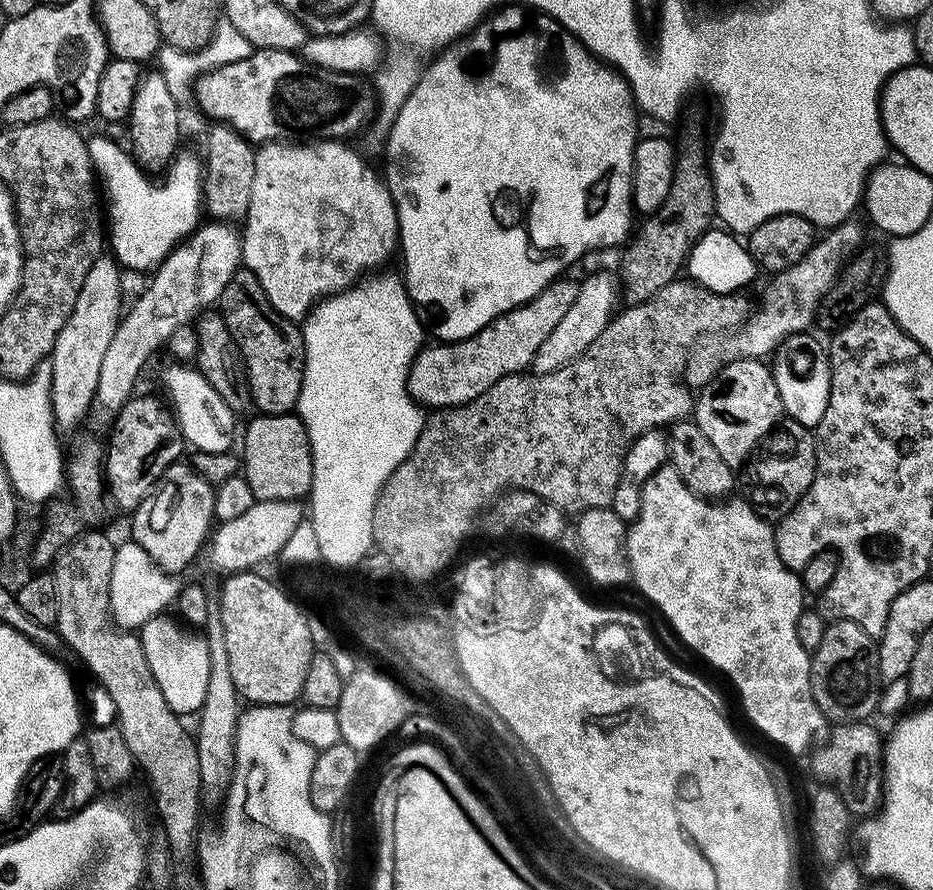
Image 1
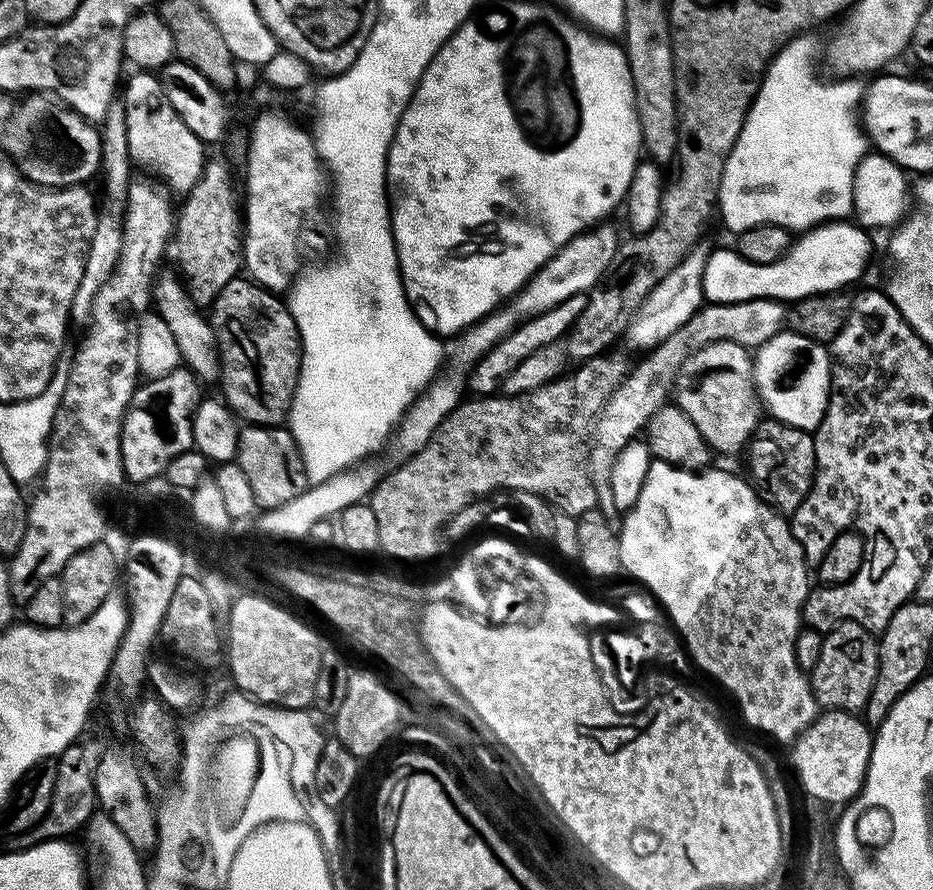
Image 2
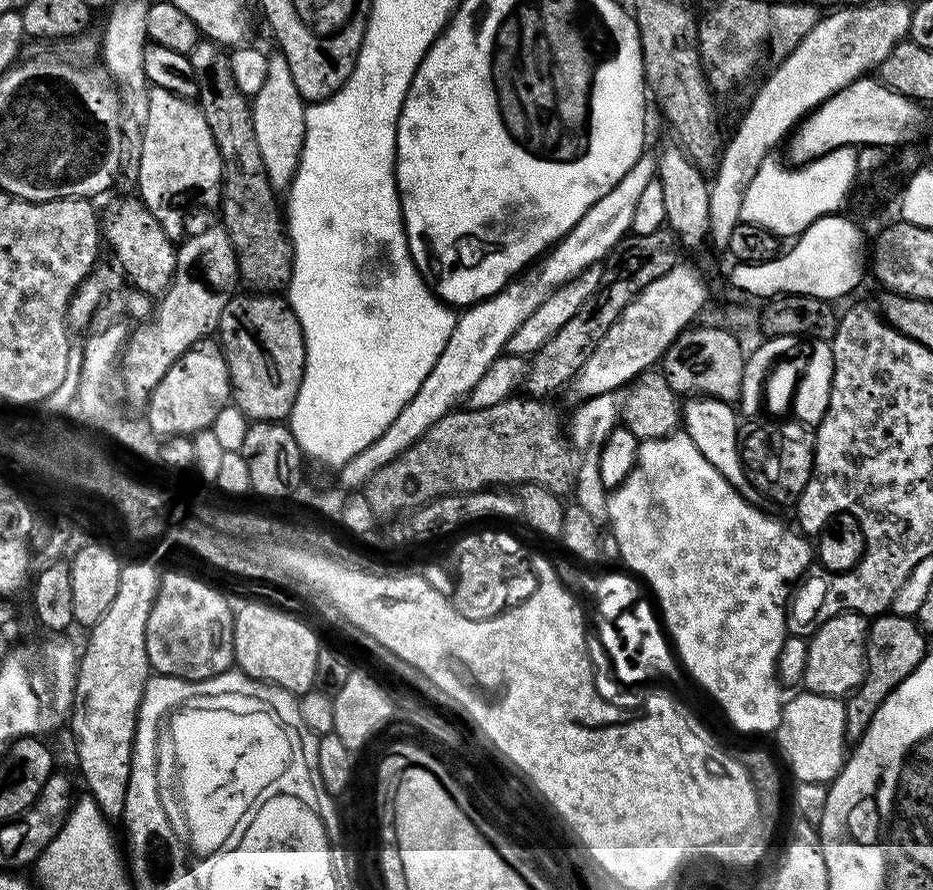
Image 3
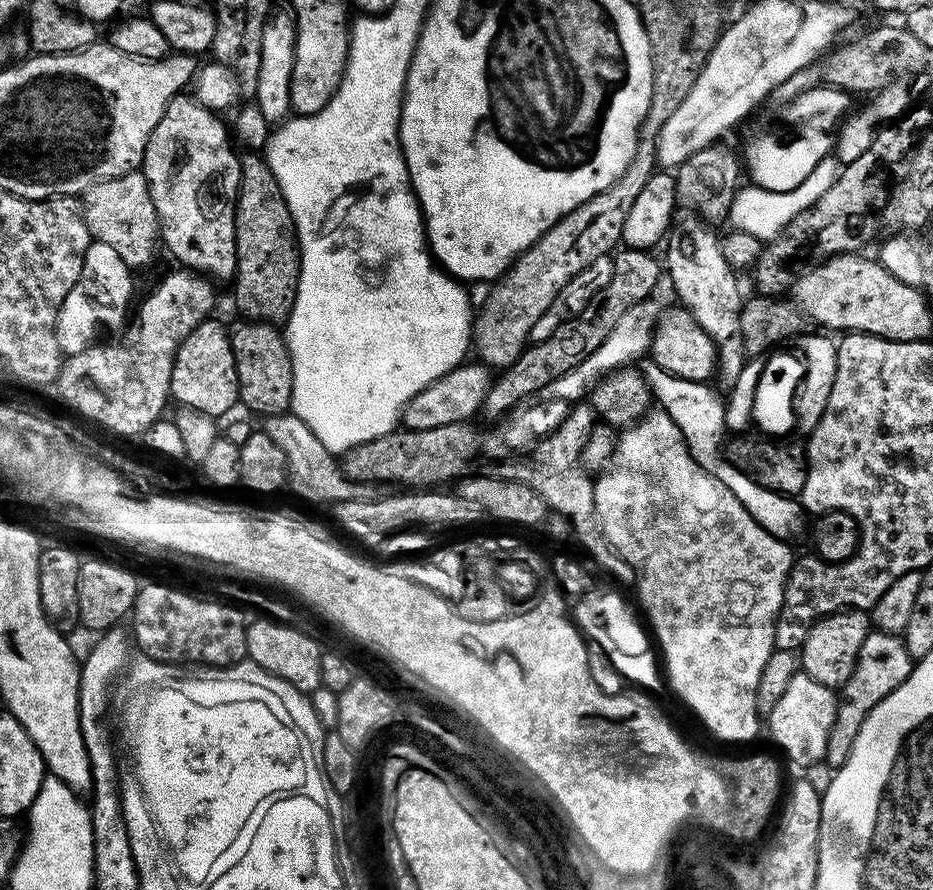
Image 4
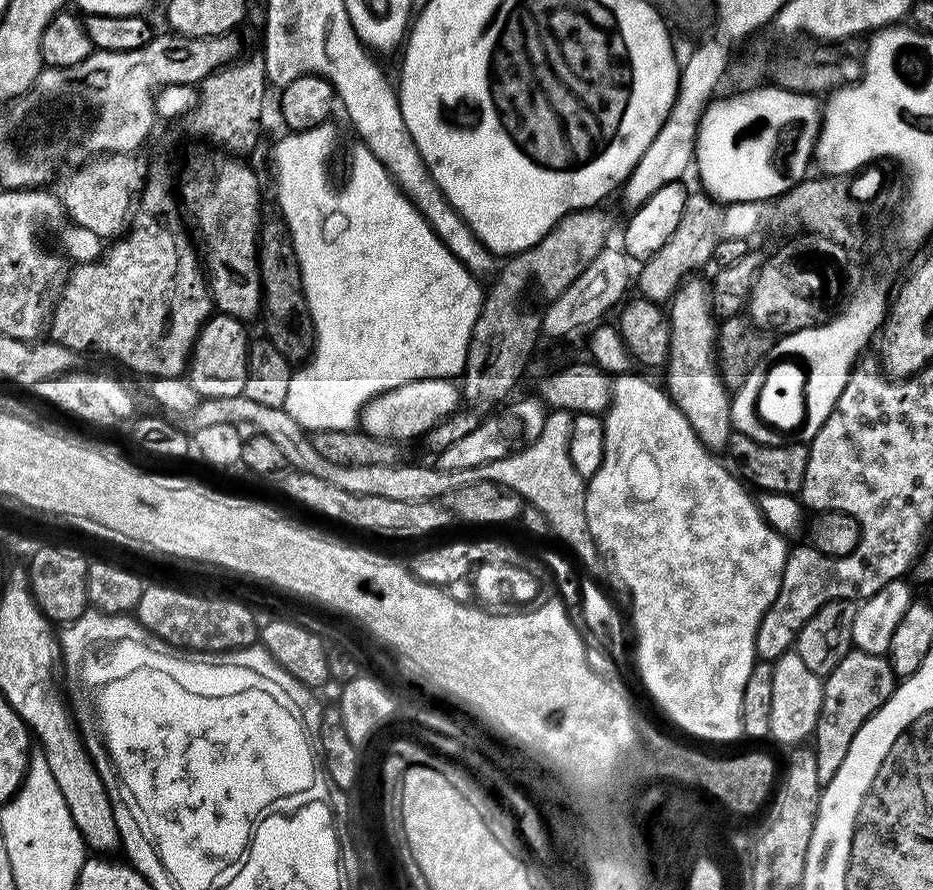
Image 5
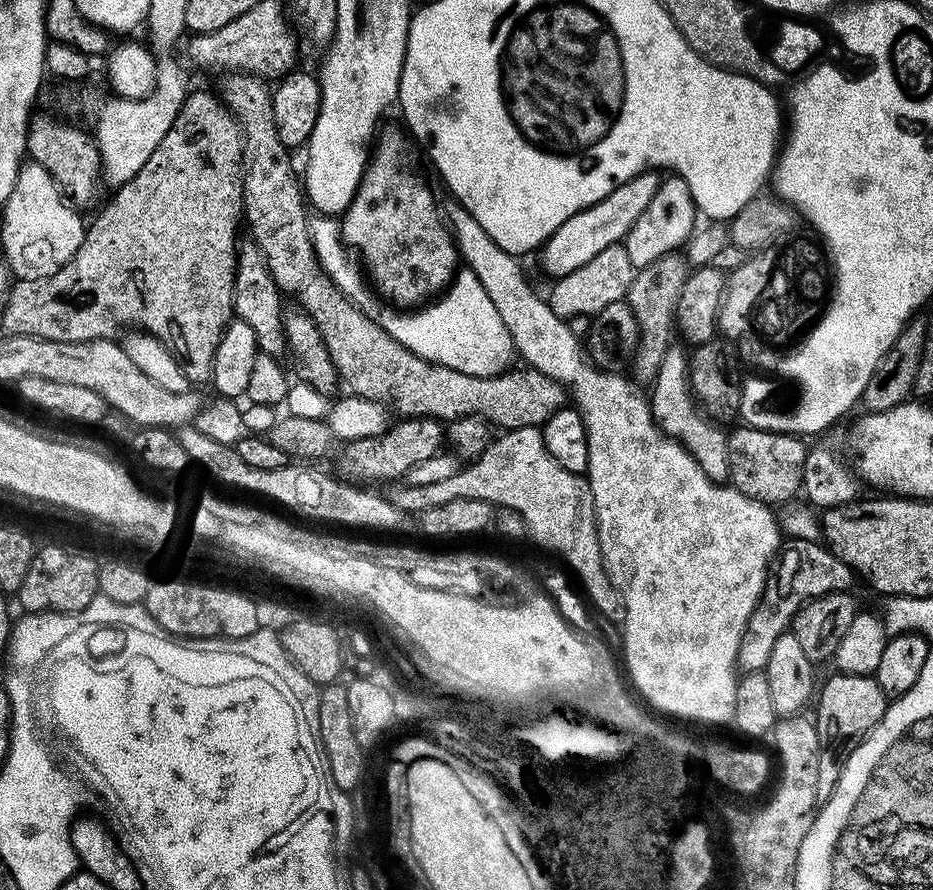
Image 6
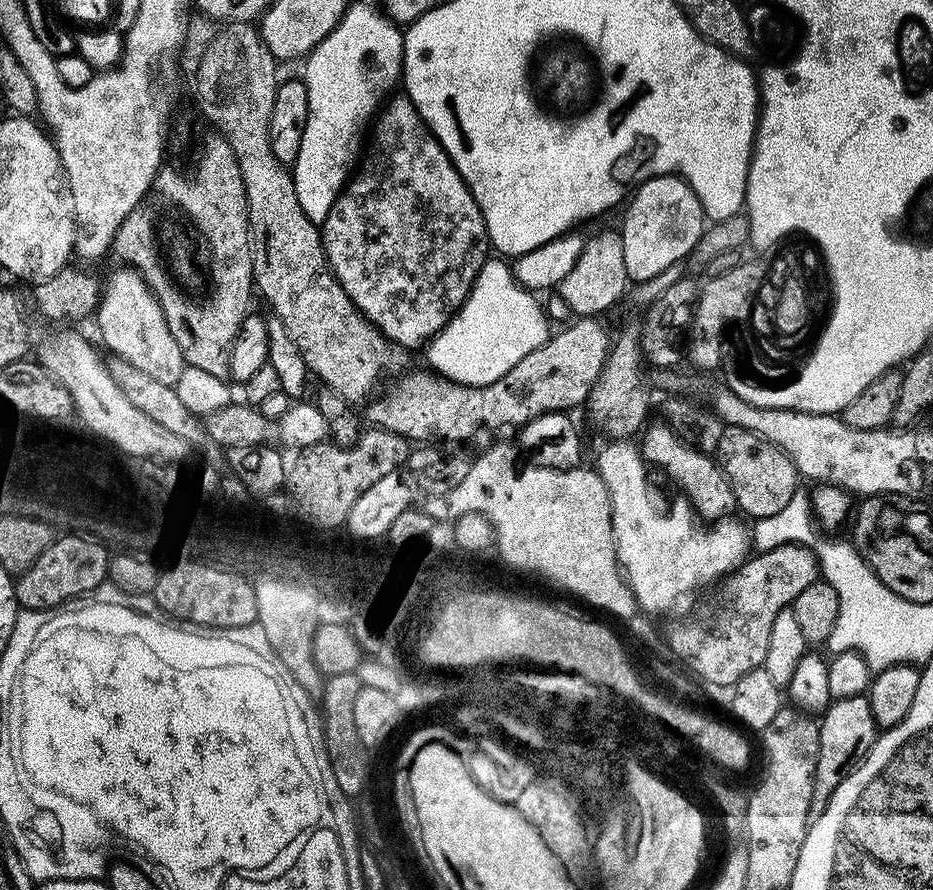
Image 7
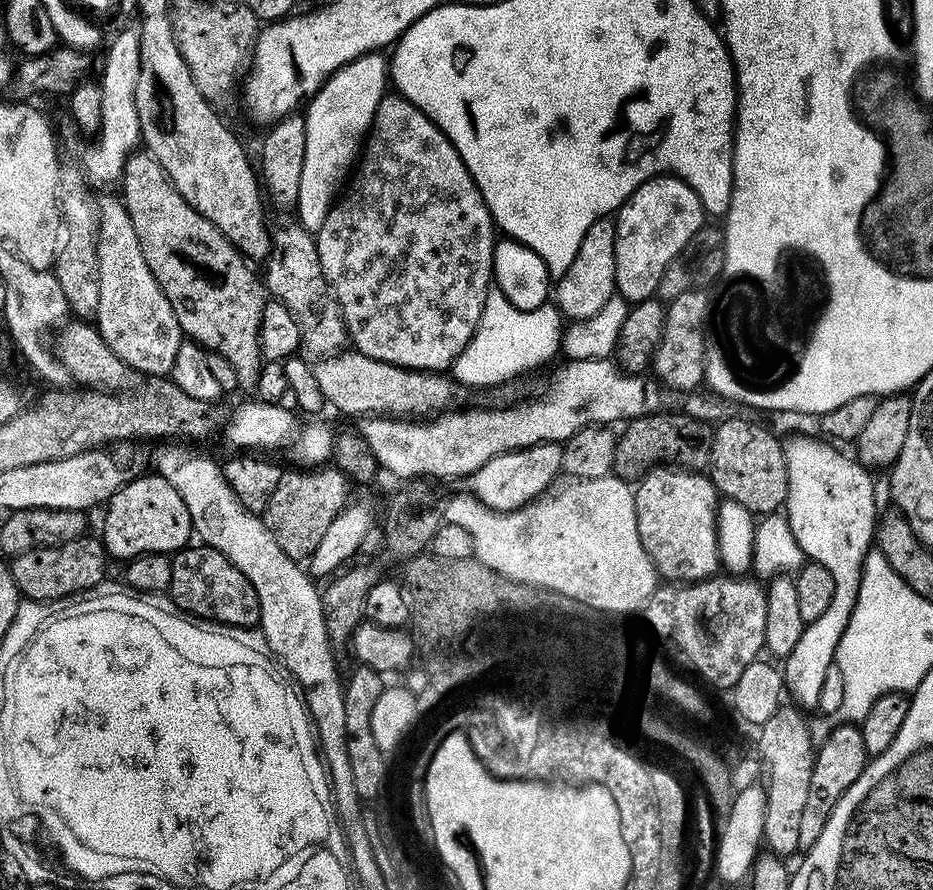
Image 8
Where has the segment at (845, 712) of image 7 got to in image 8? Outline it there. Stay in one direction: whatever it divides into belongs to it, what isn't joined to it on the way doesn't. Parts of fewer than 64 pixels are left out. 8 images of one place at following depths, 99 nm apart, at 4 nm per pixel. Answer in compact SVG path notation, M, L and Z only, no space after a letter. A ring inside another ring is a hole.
M848 722L845 728L836 728L828 736L824 745L819 745L815 753L813 770L810 774L810 788L807 791L806 806L802 810L802 818L798 818L798 849L801 853L809 852L818 842L818 834L826 826L838 798L858 782L862 770L868 765L870 757L863 745L863 734L855 723Z

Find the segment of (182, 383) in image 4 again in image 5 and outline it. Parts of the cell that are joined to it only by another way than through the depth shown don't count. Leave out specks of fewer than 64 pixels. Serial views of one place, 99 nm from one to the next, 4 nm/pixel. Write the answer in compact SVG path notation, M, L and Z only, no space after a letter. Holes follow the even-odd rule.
M217 311L209 316L207 322L200 328L196 345L188 361L186 379L192 389L203 399L234 398L244 395L246 374L248 373L248 350L250 339L245 321L228 316Z

